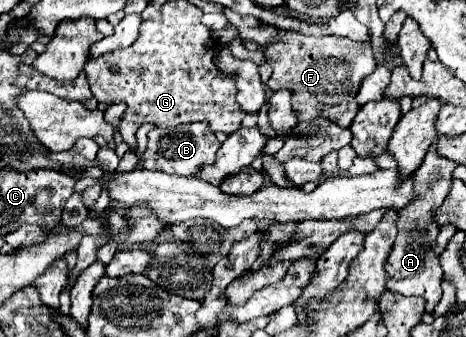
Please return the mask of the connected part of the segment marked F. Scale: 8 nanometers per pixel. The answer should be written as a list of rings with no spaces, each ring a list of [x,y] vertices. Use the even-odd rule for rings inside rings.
[[[278,29],[278,35],[262,53],[266,63],[274,69],[268,79],[268,87],[272,91],[288,89],[292,93],[292,109],[298,115],[298,121],[324,117],[342,129],[348,129],[358,113],[354,97],[362,85],[362,79],[376,69],[370,43],[336,35],[312,37],[294,29]]]

